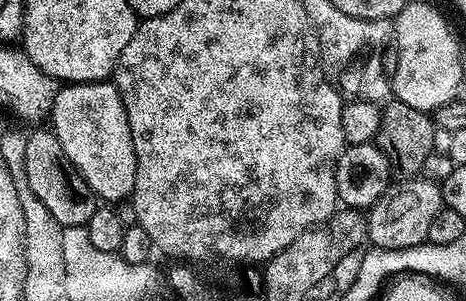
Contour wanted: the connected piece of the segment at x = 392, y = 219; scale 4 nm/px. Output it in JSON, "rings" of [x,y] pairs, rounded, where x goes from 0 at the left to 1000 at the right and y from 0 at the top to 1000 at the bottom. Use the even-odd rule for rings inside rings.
{"rings":[[[903,585],[848,601],[783,714],[794,817],[813,831],[865,831],[908,814],[916,801],[927,731],[951,688],[948,621],[942,608]]]}

